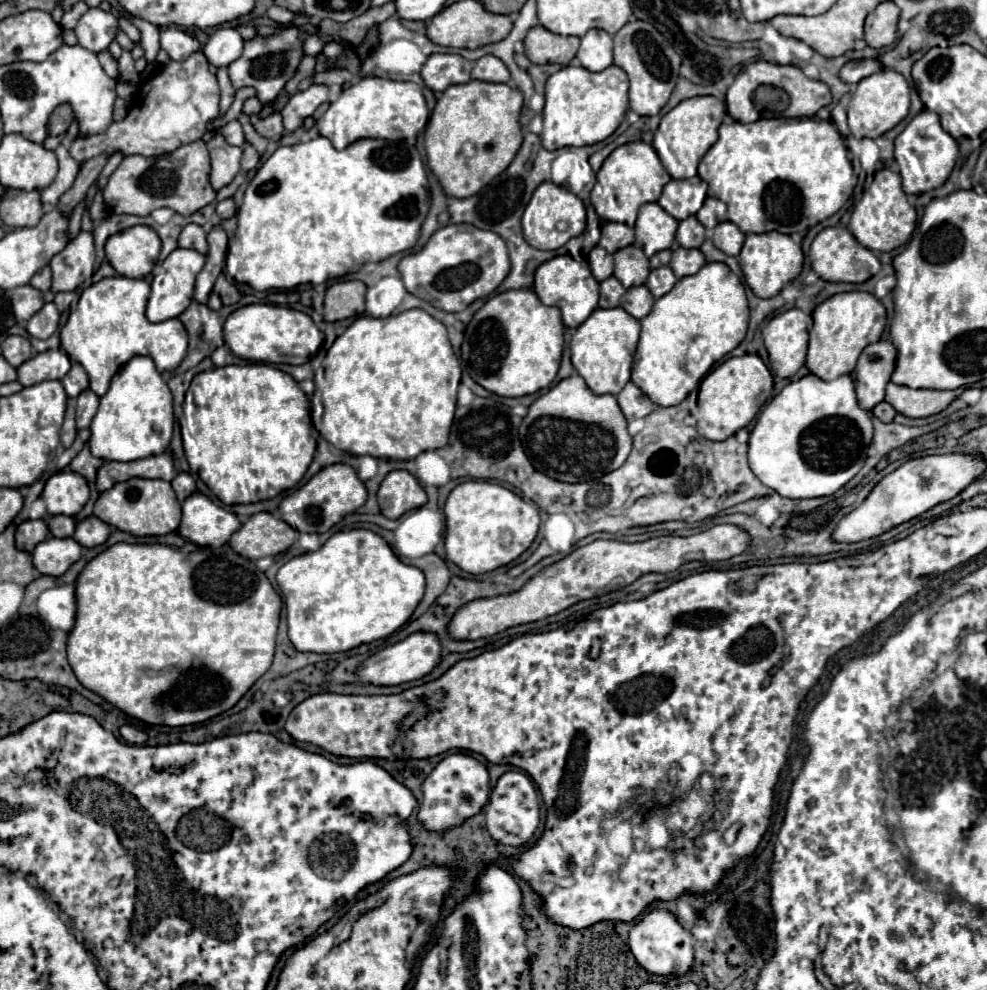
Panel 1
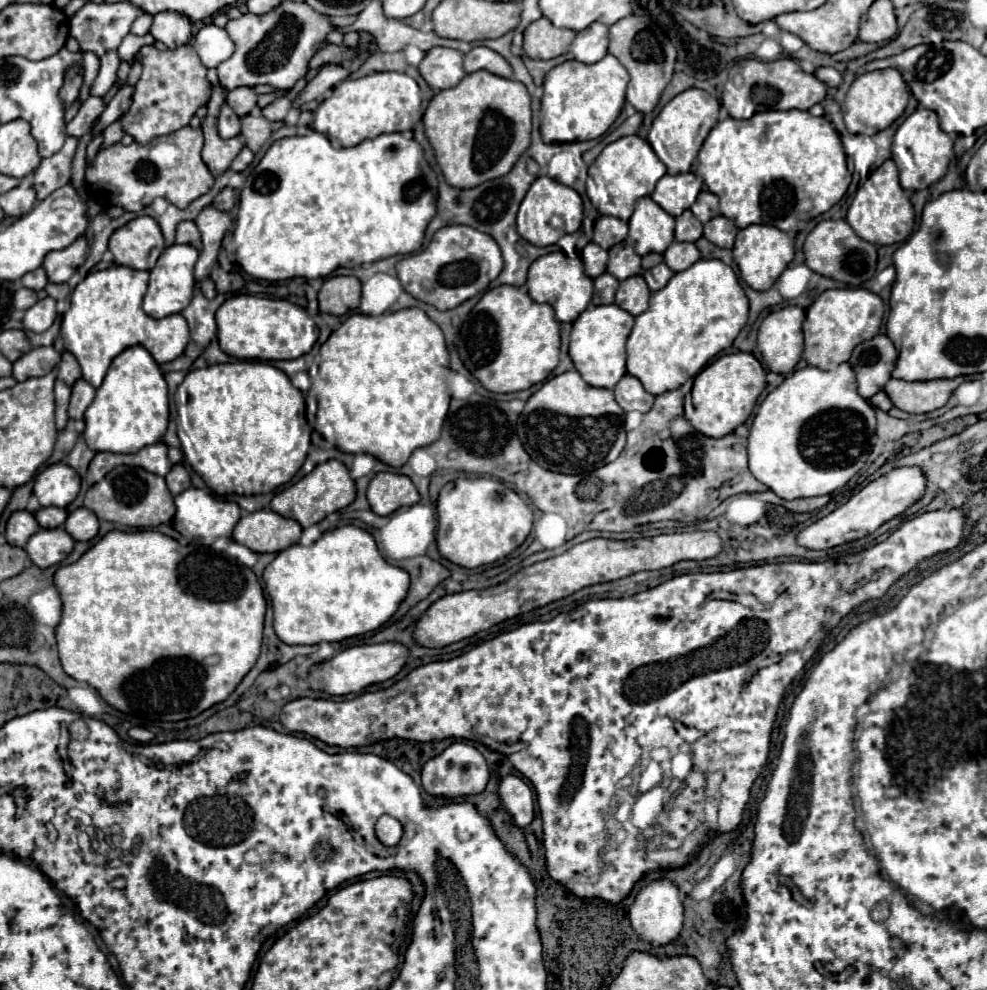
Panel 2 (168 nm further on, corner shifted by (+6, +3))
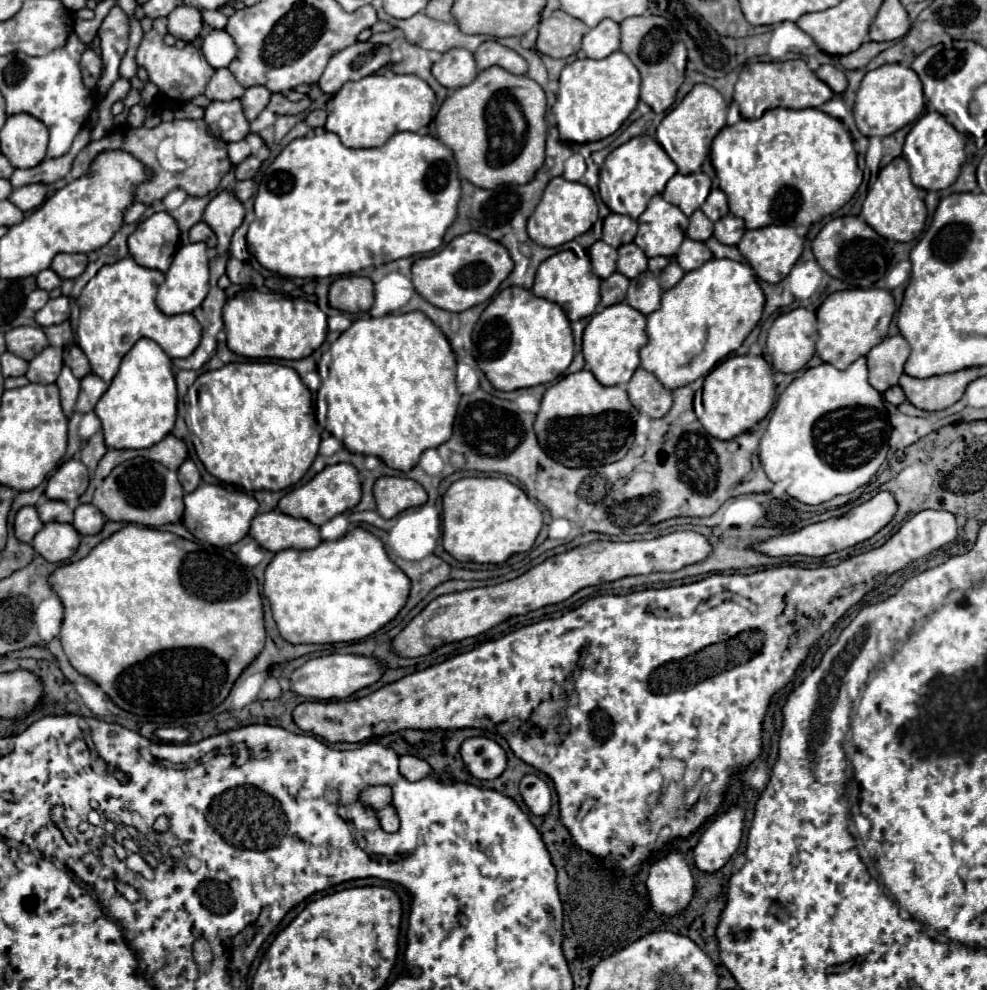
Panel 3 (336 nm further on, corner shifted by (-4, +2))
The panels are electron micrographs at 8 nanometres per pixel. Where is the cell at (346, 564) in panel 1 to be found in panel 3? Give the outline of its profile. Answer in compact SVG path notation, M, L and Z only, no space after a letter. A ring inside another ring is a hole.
M354 528L336 542L320 542L312 550L282 550L268 564L264 576L264 594L270 600L276 626L280 636L290 644L336 644L362 640L396 618L408 600L408 588L408 576L404 576L404 572L400 572L400 568L388 558L384 544L364 528Z

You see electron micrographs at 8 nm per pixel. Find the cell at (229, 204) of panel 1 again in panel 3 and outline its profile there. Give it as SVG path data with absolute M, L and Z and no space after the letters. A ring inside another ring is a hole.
M244 180L244 182L236 182L234 186L234 196L240 200L240 202L246 202L252 194L254 194L254 182L252 180Z

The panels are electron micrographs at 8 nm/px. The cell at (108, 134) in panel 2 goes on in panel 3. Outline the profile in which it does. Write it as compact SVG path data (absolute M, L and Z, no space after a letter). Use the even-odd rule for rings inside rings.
M144 104L132 106L130 112L128 112L128 118L126 118L126 124L130 128L138 128L138 126L144 124L144 120L146 120L146 106Z

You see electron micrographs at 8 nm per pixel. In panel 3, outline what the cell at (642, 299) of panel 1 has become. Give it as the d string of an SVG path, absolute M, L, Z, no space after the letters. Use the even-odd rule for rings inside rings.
M650 270L642 272L638 278L630 280L628 296L626 302L642 312L644 316L652 314L656 308L660 308L660 298L662 298L662 288L658 286L658 280Z

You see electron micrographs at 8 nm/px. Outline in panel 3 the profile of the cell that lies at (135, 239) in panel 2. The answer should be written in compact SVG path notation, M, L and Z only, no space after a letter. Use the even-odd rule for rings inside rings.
M156 212L142 220L128 236L130 256L144 268L166 272L172 262L172 252L178 248L178 228L170 214Z

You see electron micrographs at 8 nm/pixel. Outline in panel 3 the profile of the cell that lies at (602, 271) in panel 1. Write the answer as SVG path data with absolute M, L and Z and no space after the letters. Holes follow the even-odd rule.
M598 240L590 248L590 260L592 260L592 272L596 272L596 276L600 276L602 280L608 278L612 272L616 272L618 254L612 246L604 244L602 240Z

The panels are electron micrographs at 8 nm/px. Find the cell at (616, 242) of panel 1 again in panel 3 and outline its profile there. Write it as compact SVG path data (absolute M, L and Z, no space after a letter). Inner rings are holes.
M608 214L606 220L604 220L604 236L602 236L602 240L606 244L610 244L612 248L620 248L622 244L628 244L628 242L634 240L636 230L638 230L638 224L630 216Z

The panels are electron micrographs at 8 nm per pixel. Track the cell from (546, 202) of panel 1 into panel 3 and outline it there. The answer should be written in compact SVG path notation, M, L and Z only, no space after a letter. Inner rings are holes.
M552 178L544 190L544 196L532 216L527 221L527 233L536 244L540 246L562 246L564 242L574 240L576 236L584 234L592 228L592 224L598 220L598 206L594 200L594 194L588 186L580 182L568 182L564 178Z

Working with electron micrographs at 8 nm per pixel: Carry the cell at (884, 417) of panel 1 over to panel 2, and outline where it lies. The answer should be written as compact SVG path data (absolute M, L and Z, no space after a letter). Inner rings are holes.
M884 391L876 393L874 397L870 397L870 405L878 407L878 409L882 409L882 411L890 411L890 409L892 409L892 401L890 401L890 397L888 397Z

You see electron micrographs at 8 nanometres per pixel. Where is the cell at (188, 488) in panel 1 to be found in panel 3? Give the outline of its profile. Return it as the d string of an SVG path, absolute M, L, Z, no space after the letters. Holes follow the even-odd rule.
M186 460L180 468L178 468L178 480L184 488L184 492L194 492L200 484L200 472L196 468L196 464L192 460Z

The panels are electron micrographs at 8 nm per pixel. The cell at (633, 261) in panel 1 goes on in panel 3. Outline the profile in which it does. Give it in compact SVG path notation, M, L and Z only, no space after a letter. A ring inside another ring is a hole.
M634 242L618 248L618 272L620 274L628 278L636 278L640 272L646 272L646 270L648 270L648 258Z

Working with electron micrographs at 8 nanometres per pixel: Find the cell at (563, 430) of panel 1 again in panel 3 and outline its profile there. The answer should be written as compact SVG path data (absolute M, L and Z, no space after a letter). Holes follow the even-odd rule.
M590 370L568 374L552 384L540 402L534 432L540 448L568 468L604 466L626 456L634 442L638 410L630 404L624 386L602 386Z

